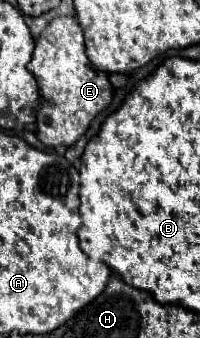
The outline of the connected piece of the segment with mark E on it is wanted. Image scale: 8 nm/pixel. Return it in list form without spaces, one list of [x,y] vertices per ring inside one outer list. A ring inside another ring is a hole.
[[[55,17],[35,41],[33,59],[27,69],[35,75],[43,93],[43,105],[37,111],[37,137],[53,149],[75,145],[93,119],[113,103],[113,85],[103,71],[95,71],[85,55],[83,31],[75,17]]]

